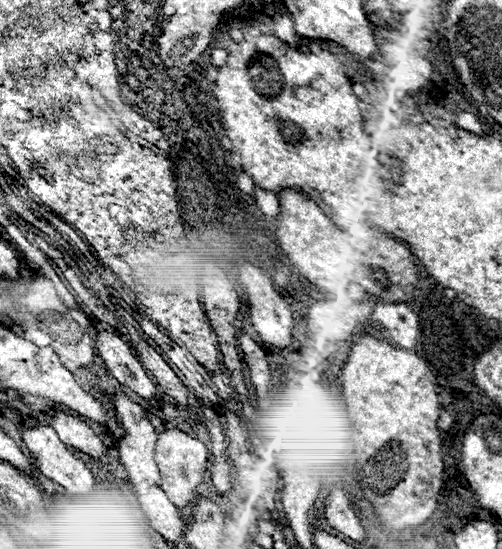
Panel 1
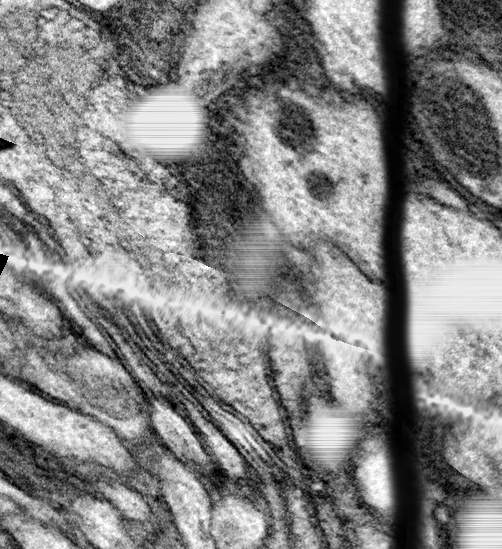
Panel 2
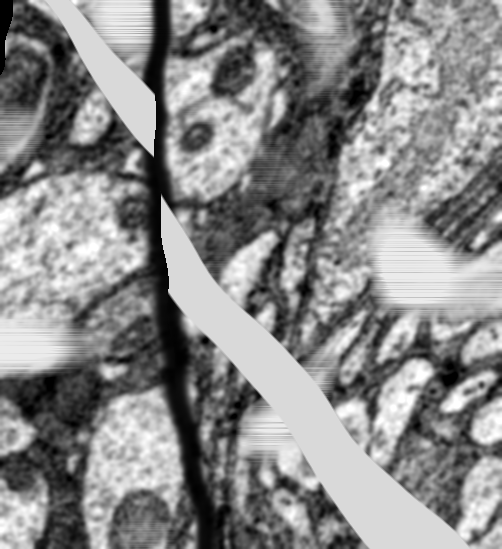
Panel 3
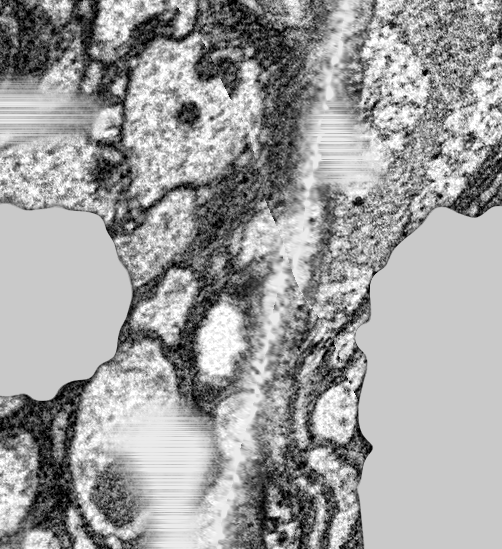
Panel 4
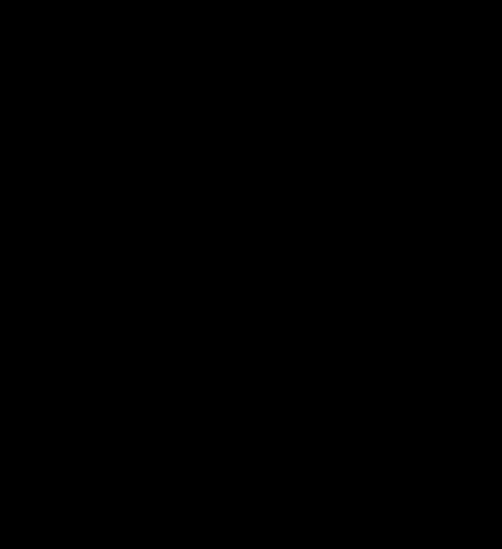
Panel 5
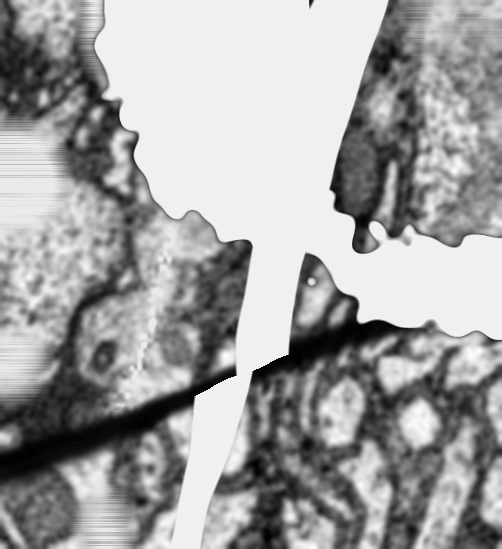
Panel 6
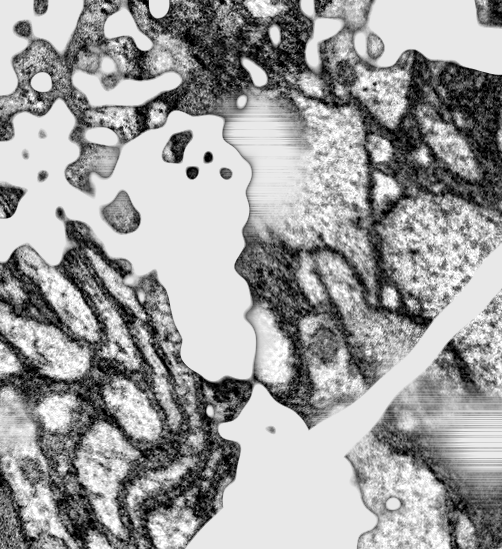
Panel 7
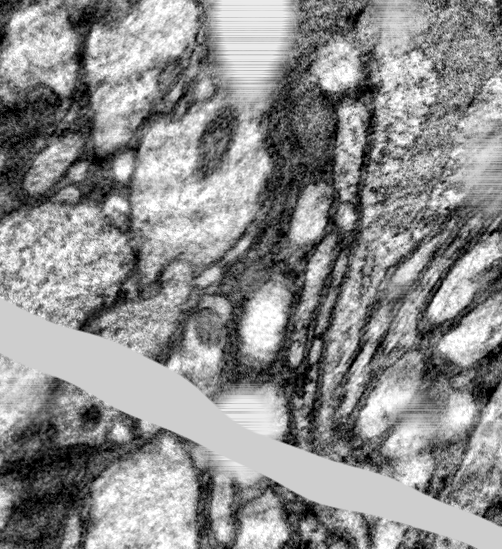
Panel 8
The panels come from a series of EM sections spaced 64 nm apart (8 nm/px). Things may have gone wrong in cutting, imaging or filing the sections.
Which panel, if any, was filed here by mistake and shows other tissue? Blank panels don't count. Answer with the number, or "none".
none

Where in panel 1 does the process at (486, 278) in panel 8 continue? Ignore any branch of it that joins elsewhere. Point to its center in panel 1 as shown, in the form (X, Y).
(118, 357)

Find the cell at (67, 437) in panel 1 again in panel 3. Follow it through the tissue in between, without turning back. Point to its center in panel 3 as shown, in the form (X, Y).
(474, 386)

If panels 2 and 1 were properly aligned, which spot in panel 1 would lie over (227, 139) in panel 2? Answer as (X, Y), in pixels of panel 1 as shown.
(208, 93)

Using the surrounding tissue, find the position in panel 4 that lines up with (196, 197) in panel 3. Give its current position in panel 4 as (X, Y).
(203, 168)

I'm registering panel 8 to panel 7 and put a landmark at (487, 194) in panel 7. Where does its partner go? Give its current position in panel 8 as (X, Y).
(27, 193)

